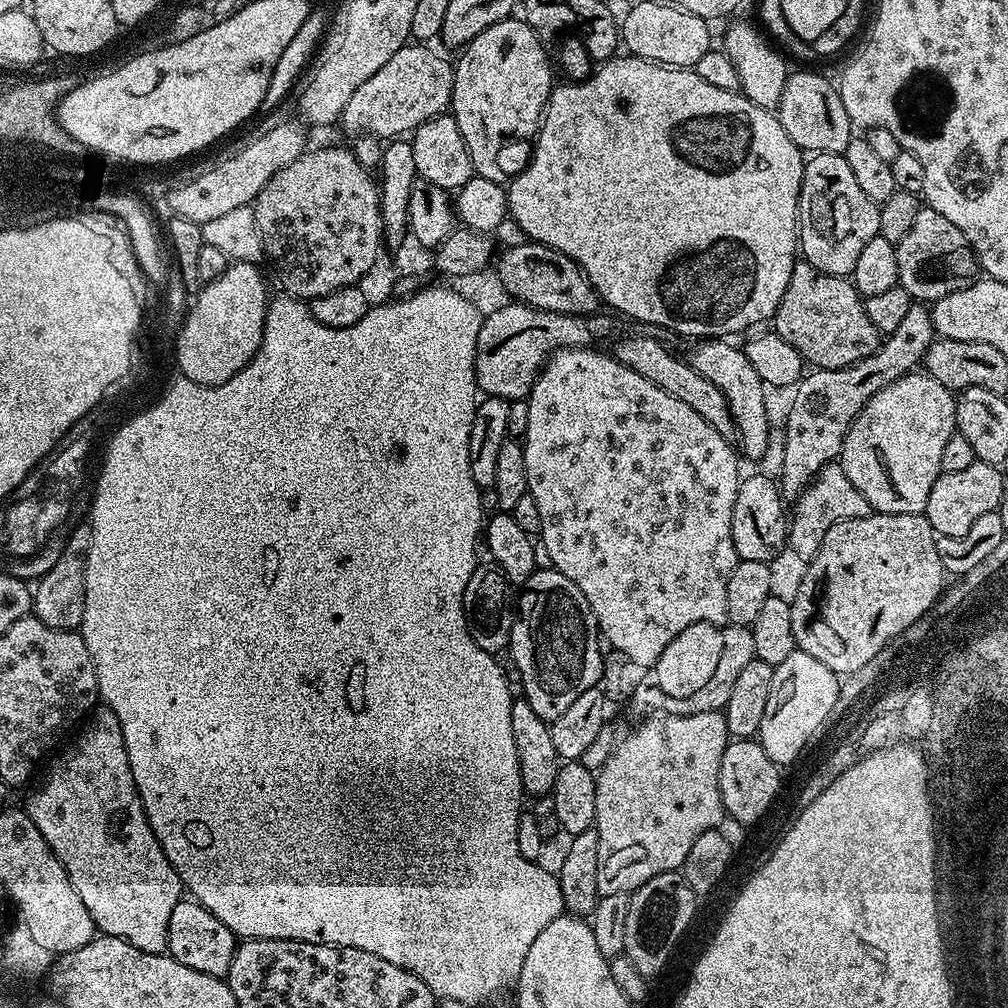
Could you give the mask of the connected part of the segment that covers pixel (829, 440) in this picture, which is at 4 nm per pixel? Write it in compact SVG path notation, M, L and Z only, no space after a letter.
M913 302L902 317L898 330L883 337L880 349L865 360L845 368L817 368L809 371L795 385L795 396L788 421L782 427L785 457L778 477L781 497L788 502L799 501L803 491L819 472L839 457L848 428L878 390L908 375L923 361L933 340L937 339L929 305Z

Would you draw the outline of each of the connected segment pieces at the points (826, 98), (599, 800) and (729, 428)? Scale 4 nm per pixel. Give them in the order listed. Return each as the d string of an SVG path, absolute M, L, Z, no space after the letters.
M789 71L786 86L782 86L782 98L778 109L780 124L790 138L805 153L843 153L844 148L854 139L854 125L842 106L837 85L816 72Z
M723 711L690 713L688 716L664 714L645 720L648 721L638 725L625 740L623 737L615 745L605 764L595 773L596 891L600 896L631 894L658 874L683 869L686 854L690 854L690 846L694 846L694 838L698 838L709 824L719 829L725 816L722 796L718 792L718 770L730 739Z
M628 336L620 339L612 349L612 354L616 360L622 362L626 367L634 370L635 373L648 378L668 394L673 394L680 402L684 402L692 410L697 411L718 434L732 438L737 435L736 423L732 421L732 415L728 409L726 398L714 382L706 382L706 378L698 374L687 361L681 357L676 358L662 343L650 336Z

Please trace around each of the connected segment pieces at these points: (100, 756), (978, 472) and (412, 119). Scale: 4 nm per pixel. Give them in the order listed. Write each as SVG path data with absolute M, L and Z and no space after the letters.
M100 706L87 717L79 732L80 737L49 766L44 781L29 794L28 817L62 862L74 890L78 890L78 898L82 898L86 910L90 910L90 918L103 935L122 938L130 946L138 946L138 950L167 953L170 910L182 898L182 885L144 813L144 803L130 770L122 726L114 710Z
M976 459L969 467L957 472L941 472L930 490L930 498L926 498L923 516L930 522L937 536L958 538L958 534L966 534L971 524L982 514L990 514L999 509L1002 494L1006 491L1004 476L995 464L987 464Z
M409 42L382 70L366 78L366 82L354 90L354 98L346 102L346 110L340 116L339 123L344 124L345 130L377 138L400 138L415 132L419 124L447 113L452 102L453 65L428 48L431 47L420 42Z

